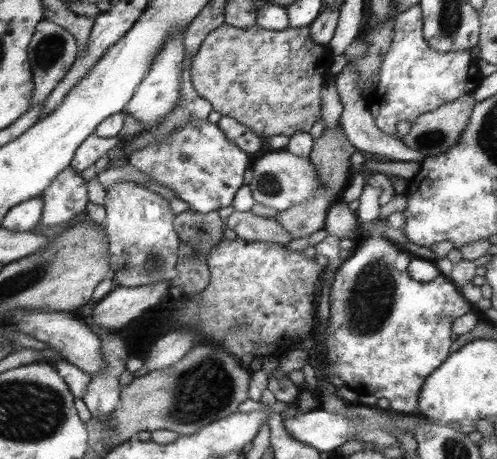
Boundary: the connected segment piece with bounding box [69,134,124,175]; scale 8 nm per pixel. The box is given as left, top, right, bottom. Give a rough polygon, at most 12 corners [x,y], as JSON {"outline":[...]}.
{"outline":[[92,134],[78,146],[69,168],[81,175],[121,142]]}

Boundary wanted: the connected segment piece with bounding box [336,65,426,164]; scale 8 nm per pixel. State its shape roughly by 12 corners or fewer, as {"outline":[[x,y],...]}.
{"outline":[[346,65],[336,75],[343,104],[339,122],[356,150],[401,164],[422,162],[397,136],[374,122]]}

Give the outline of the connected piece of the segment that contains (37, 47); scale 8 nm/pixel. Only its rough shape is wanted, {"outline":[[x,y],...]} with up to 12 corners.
{"outline":[[47,20],[29,44],[30,107],[72,66],[76,37]]}

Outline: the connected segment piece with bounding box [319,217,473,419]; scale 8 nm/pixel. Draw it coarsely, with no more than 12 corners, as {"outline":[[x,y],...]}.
{"outline":[[380,225],[337,268],[322,370],[420,418],[468,314]]}

